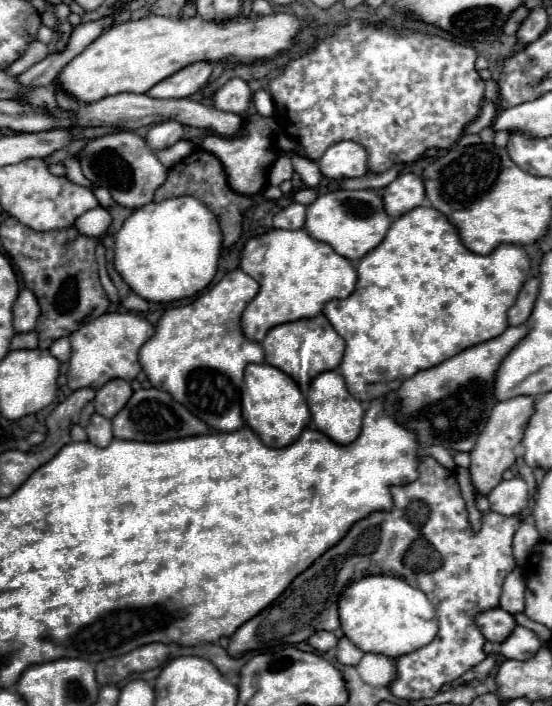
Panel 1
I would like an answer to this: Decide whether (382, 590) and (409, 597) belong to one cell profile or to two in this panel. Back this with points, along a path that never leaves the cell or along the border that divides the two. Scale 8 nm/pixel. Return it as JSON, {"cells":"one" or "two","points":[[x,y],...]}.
{"cells":"one","points":[[396,594]]}

